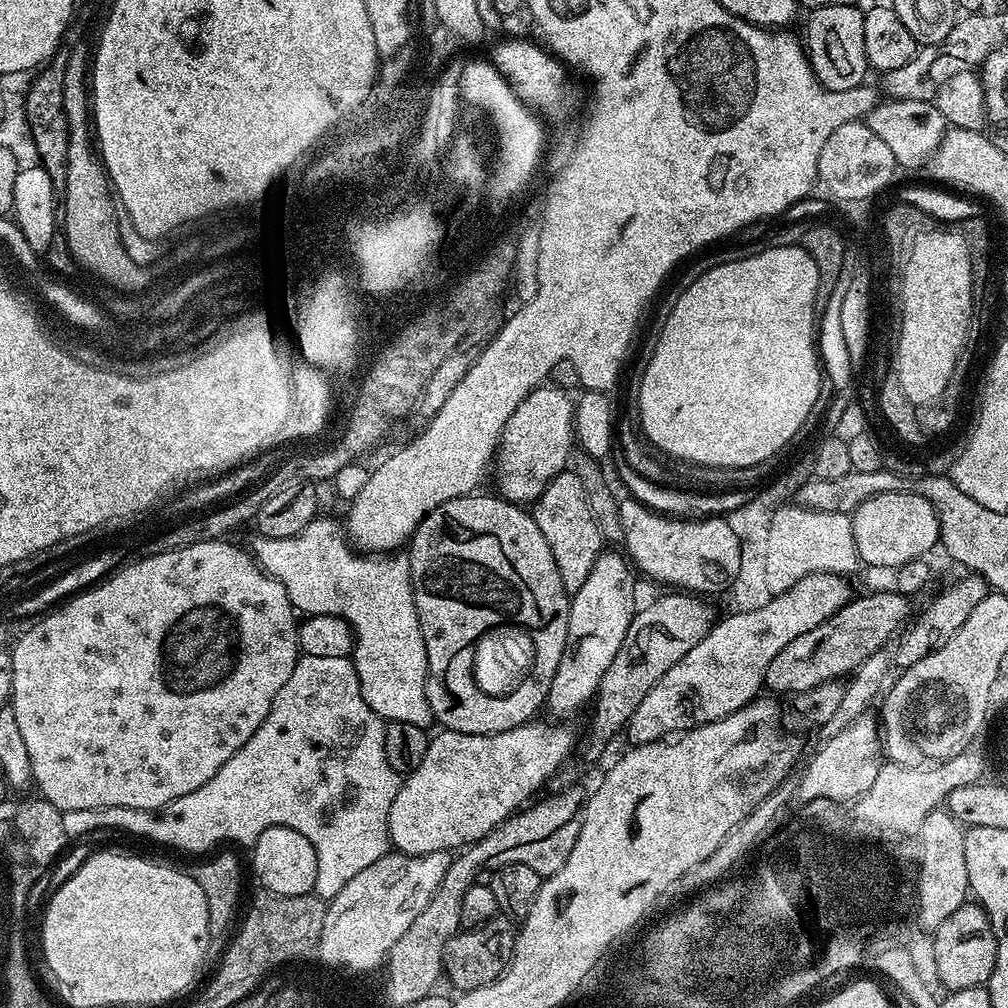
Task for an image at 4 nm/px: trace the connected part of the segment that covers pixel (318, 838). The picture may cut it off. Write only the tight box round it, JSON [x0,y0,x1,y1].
[63,655,402,902]

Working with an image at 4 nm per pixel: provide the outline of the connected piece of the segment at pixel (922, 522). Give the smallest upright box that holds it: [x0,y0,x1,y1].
[851,492,940,570]

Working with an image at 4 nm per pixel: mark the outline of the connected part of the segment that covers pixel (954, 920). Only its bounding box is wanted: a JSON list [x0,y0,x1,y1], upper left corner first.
[930,902,996,992]

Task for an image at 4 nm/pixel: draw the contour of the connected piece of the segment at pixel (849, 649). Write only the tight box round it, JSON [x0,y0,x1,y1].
[764,590,910,694]

